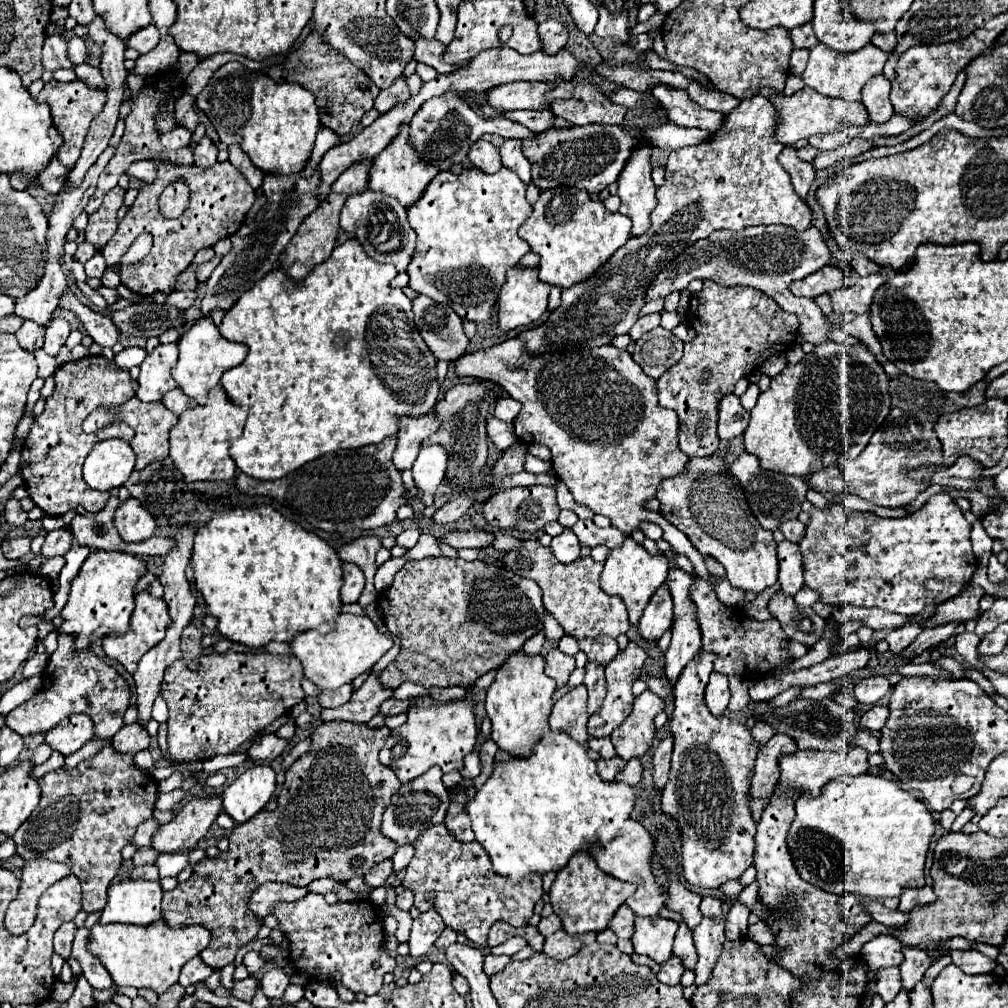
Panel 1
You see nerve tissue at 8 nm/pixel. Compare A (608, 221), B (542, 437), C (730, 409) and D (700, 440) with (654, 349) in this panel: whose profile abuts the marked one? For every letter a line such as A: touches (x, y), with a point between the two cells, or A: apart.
A: apart
B: touches (641, 367)
C: apart
D: touches (675, 364)

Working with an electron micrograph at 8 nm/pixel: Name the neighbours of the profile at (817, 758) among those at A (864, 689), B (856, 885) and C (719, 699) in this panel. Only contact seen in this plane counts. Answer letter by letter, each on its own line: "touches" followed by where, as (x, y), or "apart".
A: apart
B: touches (828, 783)
C: apart

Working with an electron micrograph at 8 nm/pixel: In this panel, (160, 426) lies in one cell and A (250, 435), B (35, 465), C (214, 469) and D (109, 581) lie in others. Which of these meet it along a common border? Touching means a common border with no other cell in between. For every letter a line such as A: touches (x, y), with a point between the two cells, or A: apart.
A: apart
B: touches (110, 423)
C: touches (168, 436)
D: apart

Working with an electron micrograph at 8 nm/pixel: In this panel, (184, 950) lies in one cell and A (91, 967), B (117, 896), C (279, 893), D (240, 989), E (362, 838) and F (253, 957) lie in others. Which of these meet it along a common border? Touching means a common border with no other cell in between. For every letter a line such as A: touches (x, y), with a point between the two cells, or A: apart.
A: touches (99, 959)
B: touches (129, 923)
C: apart
D: apart
E: touches (190, 925)
F: apart

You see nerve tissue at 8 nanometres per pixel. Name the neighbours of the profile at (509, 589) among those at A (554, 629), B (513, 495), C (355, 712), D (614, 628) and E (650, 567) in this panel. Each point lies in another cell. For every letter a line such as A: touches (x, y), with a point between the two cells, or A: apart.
A: touches (542, 620)
B: apart
C: touches (381, 683)
D: touches (531, 579)
E: apart

